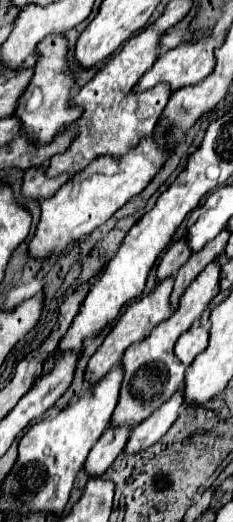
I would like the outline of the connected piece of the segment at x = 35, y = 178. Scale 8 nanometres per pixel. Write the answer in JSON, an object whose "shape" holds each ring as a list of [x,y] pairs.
{"shape":[[[43,166],[41,168],[31,168],[23,174],[23,186],[21,194],[25,198],[33,200],[47,200],[55,196],[55,192],[69,180],[71,176],[57,176],[57,178],[47,178]]]}

